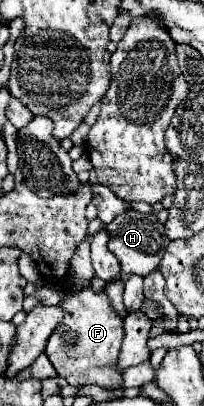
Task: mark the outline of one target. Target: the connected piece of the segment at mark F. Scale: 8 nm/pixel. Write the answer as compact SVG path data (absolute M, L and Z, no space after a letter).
M85 284L73 296L63 298L63 322L49 336L45 354L51 360L59 376L71 386L97 384L103 388L121 388L121 374L117 372L117 356L123 342L123 318L111 310L105 292L93 292L91 284Z

